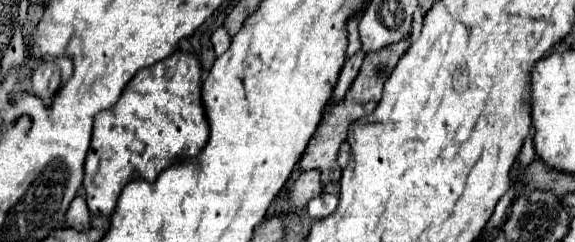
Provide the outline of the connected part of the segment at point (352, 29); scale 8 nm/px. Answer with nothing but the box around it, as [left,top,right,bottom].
[346,16,362,58]

